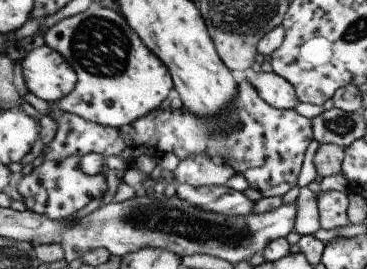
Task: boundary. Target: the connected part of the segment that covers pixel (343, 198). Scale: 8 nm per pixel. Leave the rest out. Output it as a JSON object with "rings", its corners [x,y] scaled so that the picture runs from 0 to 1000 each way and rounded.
{"rings":[[[894,706],[864,714],[858,736],[872,848],[921,851],[932,836],[954,836],[946,810],[946,717]]]}

